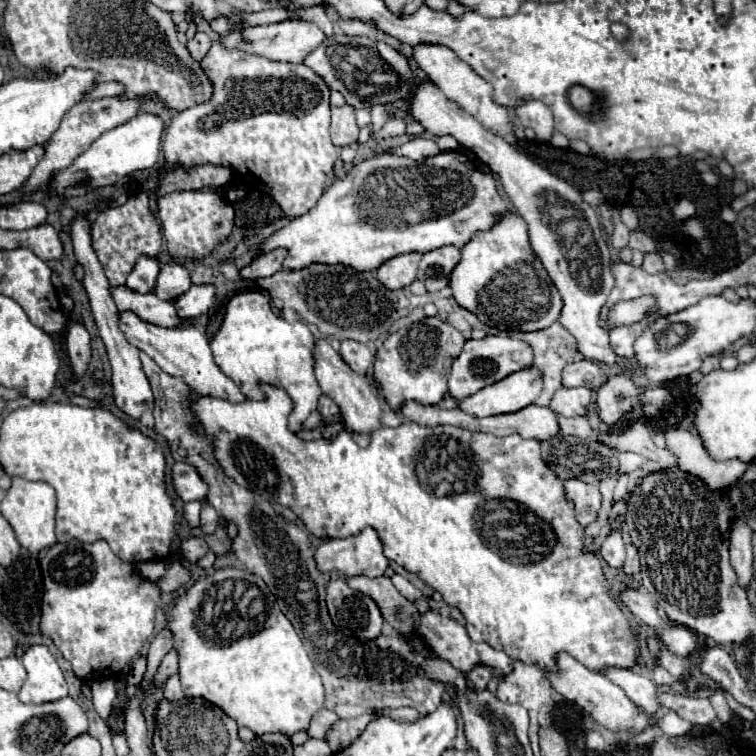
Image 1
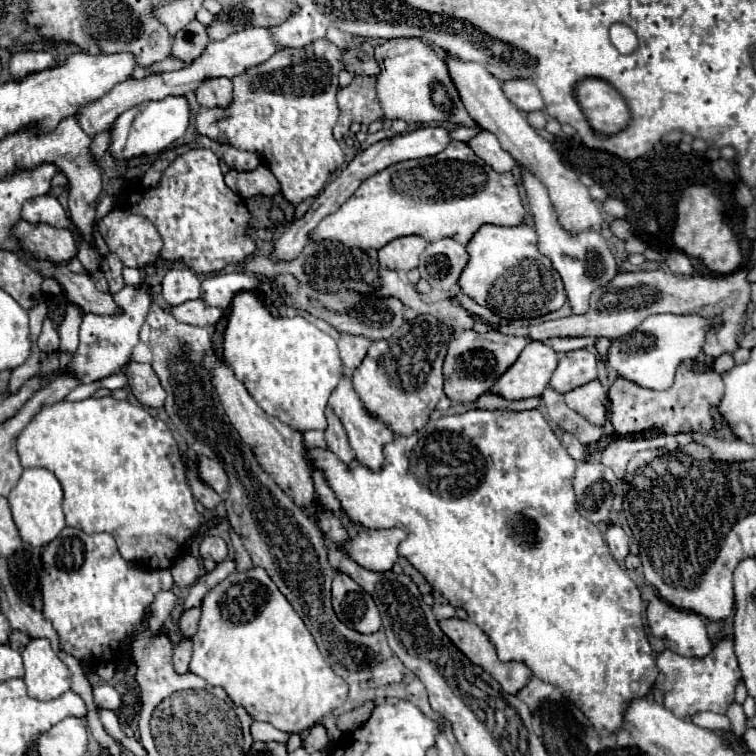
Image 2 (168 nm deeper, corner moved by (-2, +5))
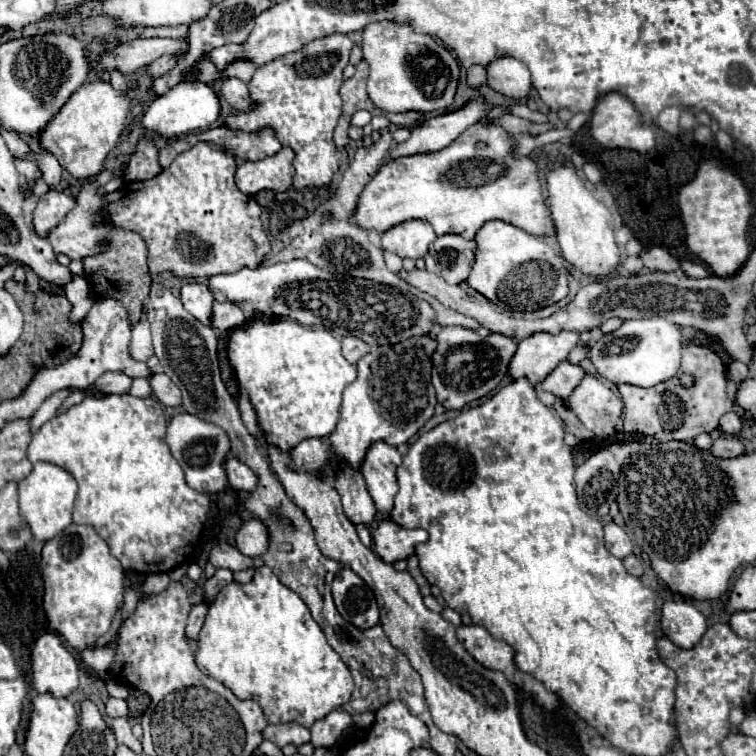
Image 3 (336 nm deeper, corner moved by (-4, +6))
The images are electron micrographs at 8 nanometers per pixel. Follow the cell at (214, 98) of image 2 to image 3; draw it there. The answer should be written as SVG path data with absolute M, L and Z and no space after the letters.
M225 78L221 82L221 96L239 112L247 112L251 108L251 98L247 84L235 78Z

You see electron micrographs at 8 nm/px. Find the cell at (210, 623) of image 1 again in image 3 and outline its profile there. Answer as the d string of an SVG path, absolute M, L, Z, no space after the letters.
M259 566L253 580L247 584L227 584L211 602L205 624L199 632L197 666L207 676L223 682L229 690L233 690L237 698L259 700L271 724L297 722L309 728L315 720L321 720L331 710L347 704L355 690L347 664L327 644L323 630L313 620L305 602L291 588L283 586L269 566Z

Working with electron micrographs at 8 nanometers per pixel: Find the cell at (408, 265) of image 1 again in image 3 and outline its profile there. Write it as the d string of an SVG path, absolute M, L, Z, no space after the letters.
M407 220L381 234L383 248L399 254L401 258L423 258L433 240L435 230L425 220Z

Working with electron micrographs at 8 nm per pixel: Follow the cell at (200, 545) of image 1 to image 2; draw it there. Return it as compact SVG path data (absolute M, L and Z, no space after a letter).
M205 537L199 545L199 553L203 559L213 559L221 563L227 557L227 545L221 537Z

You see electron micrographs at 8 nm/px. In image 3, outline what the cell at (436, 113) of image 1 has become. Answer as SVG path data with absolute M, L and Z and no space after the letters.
M381 20L363 28L361 48L363 58L371 68L367 82L369 98L383 112L433 112L453 104L459 64L441 40L415 32L411 24Z

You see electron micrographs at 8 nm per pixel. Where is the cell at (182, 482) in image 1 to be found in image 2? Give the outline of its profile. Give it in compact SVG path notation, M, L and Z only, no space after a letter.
M197 457L197 475L201 477L201 481L205 481L205 485L209 485L211 489L215 489L219 495L223 495L229 489L227 483L227 475L223 471L223 467L219 465L219 461L209 459L209 457Z

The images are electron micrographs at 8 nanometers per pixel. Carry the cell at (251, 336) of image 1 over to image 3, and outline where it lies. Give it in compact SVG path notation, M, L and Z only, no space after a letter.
M253 320L245 328L233 330L227 344L227 354L231 366L235 368L241 392L247 394L257 412L261 430L269 434L269 442L283 452L293 450L305 438L329 436L339 420L343 388L357 378L357 366L343 358L341 342L329 330L301 326L293 320L277 320L267 324Z

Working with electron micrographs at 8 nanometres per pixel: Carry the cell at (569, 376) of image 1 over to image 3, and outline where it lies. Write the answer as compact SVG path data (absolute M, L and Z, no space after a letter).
M563 360L543 382L539 382L539 388L567 400L583 376L585 372L579 366Z

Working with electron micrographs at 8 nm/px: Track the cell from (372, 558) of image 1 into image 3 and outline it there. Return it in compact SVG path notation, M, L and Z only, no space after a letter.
M383 520L373 532L373 550L383 562L393 564L395 560L407 560L415 554L415 546L427 540L423 528L403 528L393 520Z

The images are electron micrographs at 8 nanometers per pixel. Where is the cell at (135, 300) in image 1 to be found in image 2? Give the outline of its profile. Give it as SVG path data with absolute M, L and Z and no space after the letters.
M201 299L185 301L183 305L169 307L167 311L169 311L179 323L189 323L189 325L197 325L197 327L215 325L215 323L219 321L219 317L223 315L221 309L209 307L209 305L205 305Z

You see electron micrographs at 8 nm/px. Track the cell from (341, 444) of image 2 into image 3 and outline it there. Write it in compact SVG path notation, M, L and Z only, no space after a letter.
M341 466L339 474L335 478L335 490L341 496L345 516L353 524L369 526L373 522L377 510L375 510L373 500L367 492L367 486L365 486L365 480L363 480L361 472L357 472L349 466Z

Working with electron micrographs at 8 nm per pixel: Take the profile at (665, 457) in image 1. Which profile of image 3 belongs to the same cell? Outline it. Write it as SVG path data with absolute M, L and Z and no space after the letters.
M717 436L709 452L717 458L735 458L745 452L745 444L737 436Z

